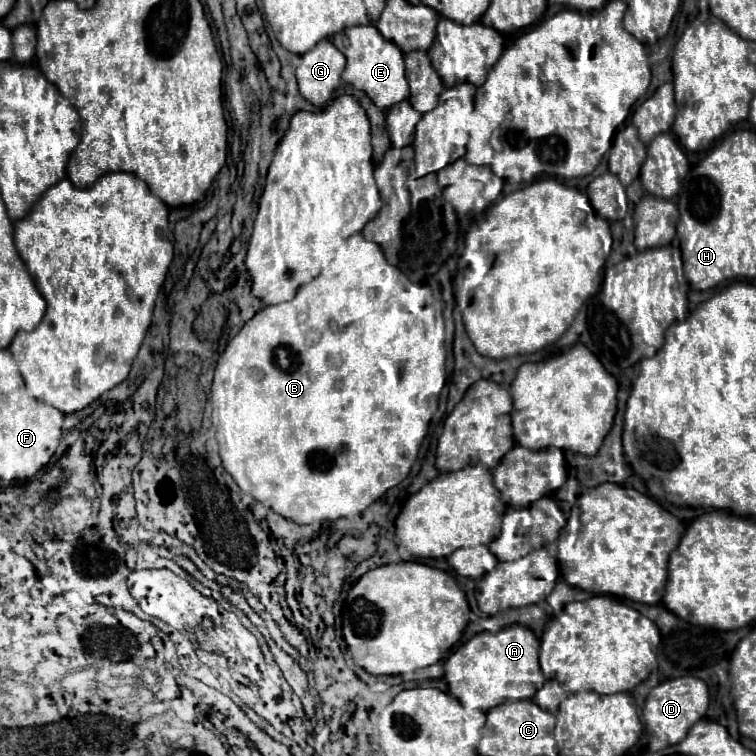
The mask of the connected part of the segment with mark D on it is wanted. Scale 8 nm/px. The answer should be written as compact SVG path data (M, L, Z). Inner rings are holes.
M696 677L670 679L670 681L664 681L658 687L654 687L648 693L646 705L642 709L644 727L646 727L646 733L648 733L648 749L660 751L660 749L666 749L670 745L680 743L688 735L688 729L698 719L702 719L706 715L709 701L706 683L702 679L696 679Z

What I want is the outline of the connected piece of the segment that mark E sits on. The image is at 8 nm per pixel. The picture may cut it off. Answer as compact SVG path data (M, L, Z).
M374 25L344 29L332 37L332 43L346 57L346 69L342 73L342 79L352 87L364 91L376 107L388 109L408 97L410 89L406 81L404 55L396 45L392 45L392 41L384 41L384 37L380 37L380 31Z

